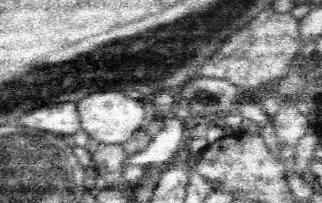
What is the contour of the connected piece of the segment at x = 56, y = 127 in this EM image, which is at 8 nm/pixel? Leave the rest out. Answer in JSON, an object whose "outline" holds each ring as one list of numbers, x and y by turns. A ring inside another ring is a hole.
{"outline":[[64,102,54,108,32,110,18,122,20,122,20,126,52,132,52,134,61,135,66,139,81,128,78,108,74,102]]}

